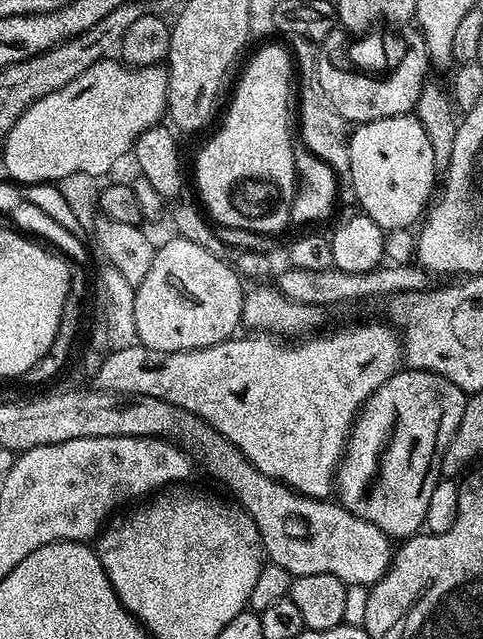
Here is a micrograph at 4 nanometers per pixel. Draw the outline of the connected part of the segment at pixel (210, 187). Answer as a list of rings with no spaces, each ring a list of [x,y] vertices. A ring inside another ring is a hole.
[[[262,46],[254,54],[254,59],[246,66],[230,111],[222,122],[222,127],[206,142],[206,147],[198,154],[194,174],[198,177],[198,190],[206,210],[223,226],[251,230],[254,233],[277,236],[285,226],[291,225],[290,213],[294,190],[298,187],[294,148],[296,138],[290,135],[292,126],[292,102],[290,106],[290,70],[292,74],[292,54],[282,46]]]

